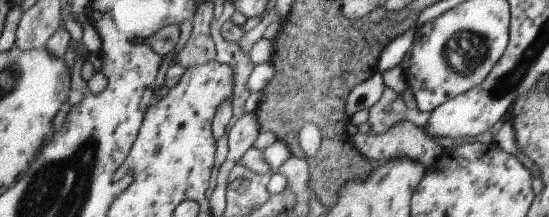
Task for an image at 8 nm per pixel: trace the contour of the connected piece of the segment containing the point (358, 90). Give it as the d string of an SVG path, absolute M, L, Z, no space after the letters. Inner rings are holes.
M378 71L372 77L354 87L345 101L345 114L347 117L351 119L358 111L370 109L375 103L378 103L384 88L386 87L382 74Z

